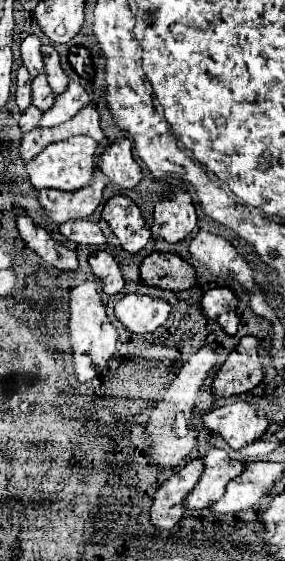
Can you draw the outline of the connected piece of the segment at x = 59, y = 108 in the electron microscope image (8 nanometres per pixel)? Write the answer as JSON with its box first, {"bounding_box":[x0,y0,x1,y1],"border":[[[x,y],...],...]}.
{"bounding_box":[39,83,89,127],"border":[[[69,83],[67,91],[57,95],[53,107],[43,113],[39,127],[55,127],[55,125],[65,123],[73,115],[77,115],[87,103],[89,103],[87,91],[79,83]]]}

